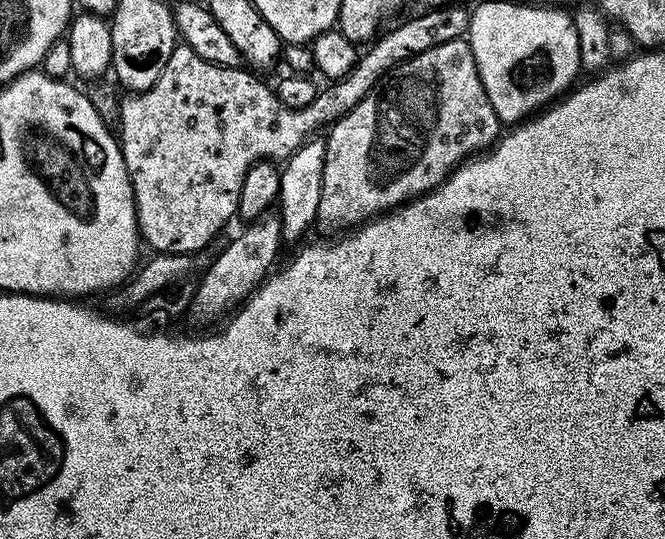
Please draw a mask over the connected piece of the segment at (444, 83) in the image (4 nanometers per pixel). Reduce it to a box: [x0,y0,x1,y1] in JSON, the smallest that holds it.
[318,39,502,230]

